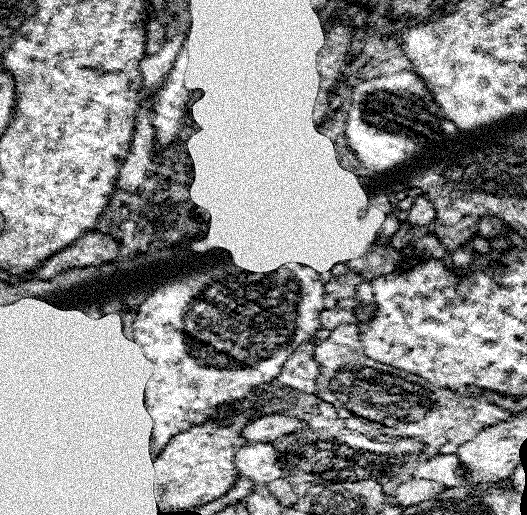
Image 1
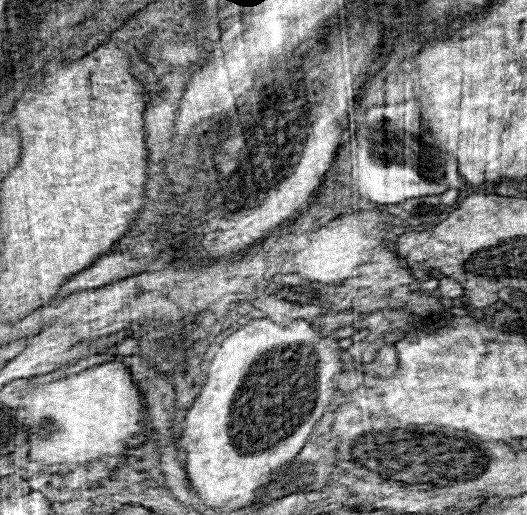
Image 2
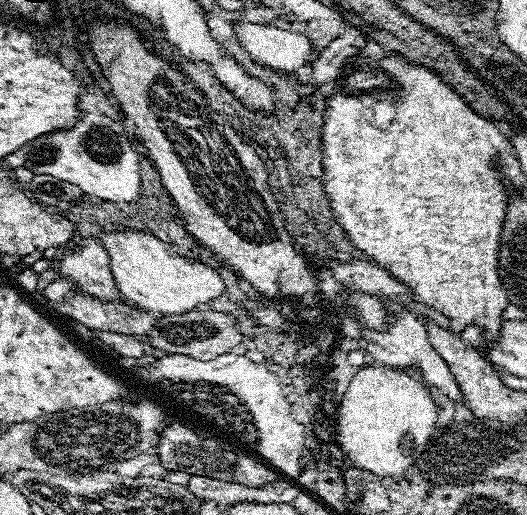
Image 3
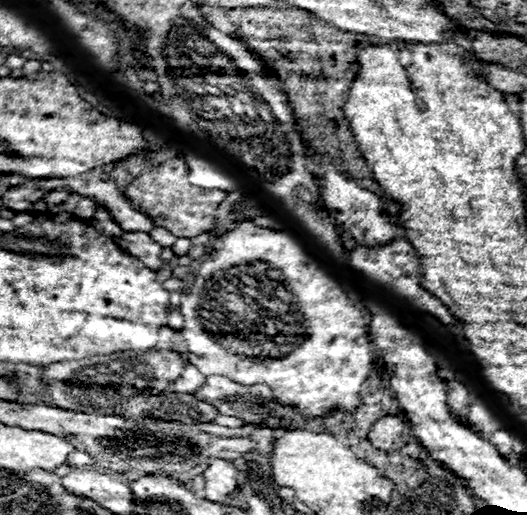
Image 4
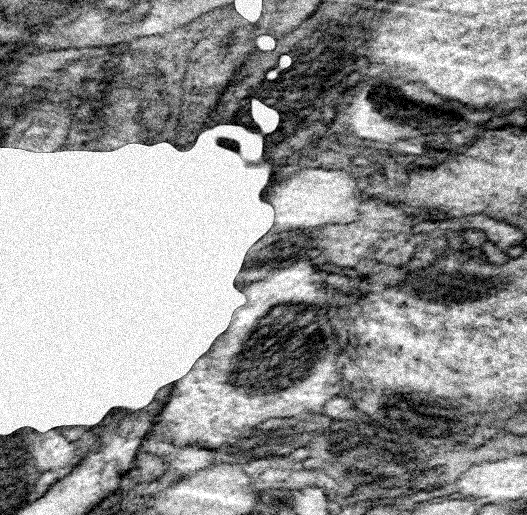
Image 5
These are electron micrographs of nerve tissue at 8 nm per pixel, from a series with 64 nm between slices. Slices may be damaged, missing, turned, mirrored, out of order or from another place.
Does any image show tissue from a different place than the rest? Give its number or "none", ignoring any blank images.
none

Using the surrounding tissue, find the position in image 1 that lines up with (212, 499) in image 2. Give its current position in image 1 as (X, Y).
(166, 412)

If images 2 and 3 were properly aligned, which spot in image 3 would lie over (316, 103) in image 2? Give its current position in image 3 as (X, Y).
(164, 120)

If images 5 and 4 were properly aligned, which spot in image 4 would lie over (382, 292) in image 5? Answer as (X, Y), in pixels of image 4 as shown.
(146, 261)

